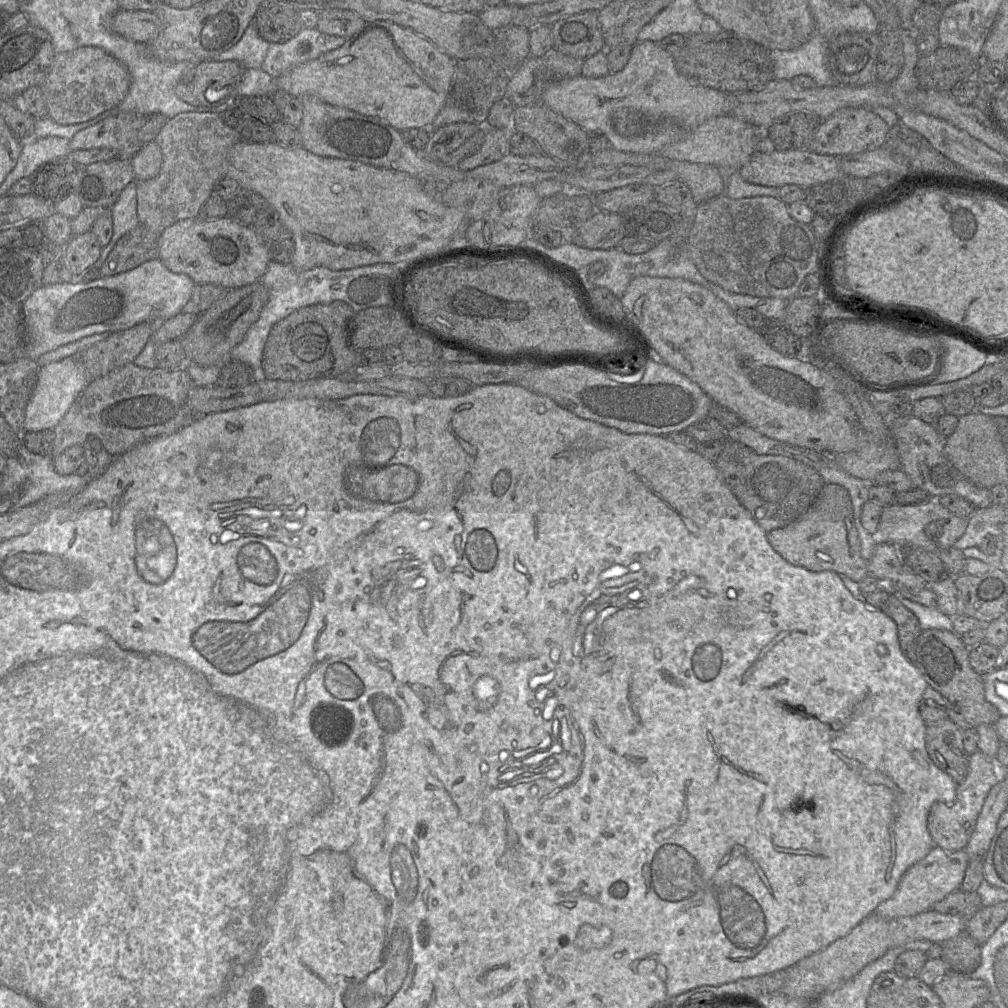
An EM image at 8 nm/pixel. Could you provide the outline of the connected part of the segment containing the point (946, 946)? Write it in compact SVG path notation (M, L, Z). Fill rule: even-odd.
M966 930L939 944L943 951L942 960L948 965L949 971L972 974L979 967L982 945L978 944Z

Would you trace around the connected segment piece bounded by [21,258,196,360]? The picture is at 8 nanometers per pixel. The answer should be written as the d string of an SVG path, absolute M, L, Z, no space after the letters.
M159 258L146 261L132 270L90 282L76 279L69 283L42 285L21 304L27 338L26 356L37 360L59 346L93 334L122 331L142 322L168 320L182 312L195 286L189 276L170 271Z

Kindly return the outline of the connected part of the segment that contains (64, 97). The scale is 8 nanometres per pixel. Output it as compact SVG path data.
M81 47L55 55L53 64L40 84L48 116L61 125L91 120L119 105L128 93L130 75L115 57L98 47Z

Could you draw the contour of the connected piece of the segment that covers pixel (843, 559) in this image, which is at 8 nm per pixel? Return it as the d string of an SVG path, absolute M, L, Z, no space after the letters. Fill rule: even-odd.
M825 483L813 504L797 520L766 535L772 548L792 565L813 572L833 571L857 583L869 574L869 561L861 555L851 497L841 485Z

